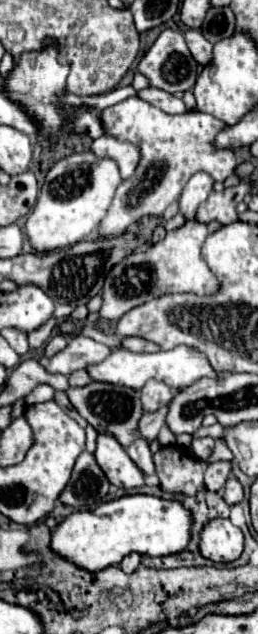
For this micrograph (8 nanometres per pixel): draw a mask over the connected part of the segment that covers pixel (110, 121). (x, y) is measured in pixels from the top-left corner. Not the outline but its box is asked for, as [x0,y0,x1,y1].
[99,97,235,237]

